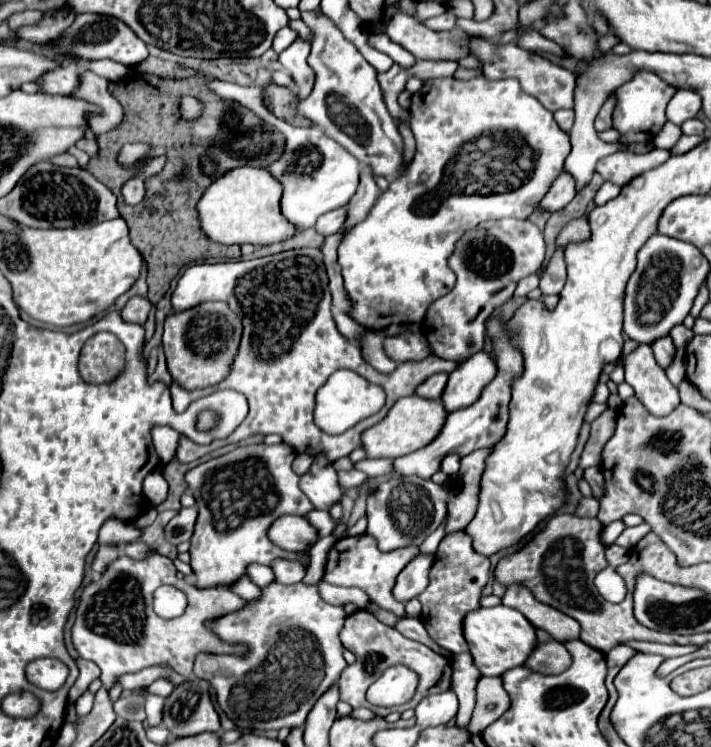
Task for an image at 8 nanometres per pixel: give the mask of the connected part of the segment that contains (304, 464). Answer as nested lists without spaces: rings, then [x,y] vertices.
[[[297,454],[293,461],[292,468],[297,475],[305,474],[313,462],[313,457],[308,454]]]

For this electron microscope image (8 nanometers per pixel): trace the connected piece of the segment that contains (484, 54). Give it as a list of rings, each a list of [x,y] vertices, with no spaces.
[[[473,36],[469,40],[469,50],[473,58],[479,58],[485,70],[485,78],[491,80],[503,80],[503,78],[517,78],[523,86],[523,90],[531,96],[535,96],[549,112],[555,112],[559,108],[573,108],[573,90],[575,90],[575,78],[569,70],[563,70],[561,66],[555,66],[547,62],[545,58],[531,54],[515,44],[495,44],[487,38]]]

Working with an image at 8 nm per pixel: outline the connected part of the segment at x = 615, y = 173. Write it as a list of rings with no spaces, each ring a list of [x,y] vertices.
[[[653,148],[647,154],[633,154],[633,152],[617,152],[611,156],[605,156],[597,162],[597,172],[603,176],[603,180],[613,182],[615,186],[623,188],[633,178],[641,176],[643,172],[663,164],[669,158],[669,150]]]

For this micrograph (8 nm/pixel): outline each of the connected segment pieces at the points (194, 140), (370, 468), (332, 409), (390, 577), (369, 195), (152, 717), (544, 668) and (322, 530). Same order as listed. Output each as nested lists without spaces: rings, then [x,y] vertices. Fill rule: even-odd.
[[[135,74],[121,82],[111,82],[109,90],[121,102],[125,110],[123,126],[115,132],[101,134],[97,138],[99,152],[119,152],[125,142],[145,142],[155,148],[155,154],[167,154],[167,164],[159,174],[145,180],[147,200],[129,206],[123,202],[121,186],[125,180],[133,178],[135,170],[125,170],[117,164],[117,156],[97,156],[89,164],[89,172],[109,186],[119,198],[119,212],[121,218],[129,226],[131,242],[139,248],[147,264],[147,282],[149,282],[149,300],[157,304],[165,292],[169,290],[171,280],[179,274],[183,264],[195,262],[201,258],[239,258],[241,246],[225,246],[217,244],[205,236],[199,224],[197,202],[201,200],[203,192],[225,172],[237,166],[257,166],[269,168],[275,160],[281,158],[285,150],[283,134],[277,132],[273,126],[265,124],[255,112],[241,106],[233,100],[223,100],[215,92],[207,88],[215,76],[211,74],[195,74],[191,78],[159,78],[155,74]],[[181,96],[195,96],[203,102],[203,114],[197,120],[183,120],[179,112]],[[205,148],[211,148],[213,156],[217,156],[219,170],[207,176],[199,170],[199,156],[205,154]]]
[[[383,458],[383,460],[363,460],[363,462],[357,462],[355,466],[357,466],[357,470],[367,472],[371,478],[385,476],[385,474],[391,474],[393,472],[393,460],[391,458]]]
[[[337,370],[329,376],[329,380],[317,390],[317,406],[315,406],[315,424],[327,434],[341,434],[355,426],[359,420],[373,416],[383,408],[386,400],[381,386],[359,378],[359,374],[351,370]]]
[[[367,534],[353,536],[353,538],[347,536],[347,538],[335,542],[335,546],[331,548],[329,560],[327,560],[327,570],[325,570],[323,578],[331,584],[361,588],[369,596],[371,602],[379,604],[385,610],[391,610],[399,618],[405,618],[405,606],[393,598],[391,590],[395,586],[395,580],[397,580],[399,572],[415,558],[417,552],[419,552],[417,546],[407,546],[403,550],[393,550],[391,554],[383,554],[375,546],[375,538],[371,538]]]
[[[361,164],[361,184],[359,190],[355,192],[355,196],[351,198],[351,202],[347,204],[347,222],[345,226],[355,226],[357,222],[361,222],[367,212],[371,210],[371,206],[375,204],[375,196],[379,194],[379,186],[375,184],[375,174],[371,170],[371,166]]]
[[[141,688],[135,690],[135,694],[141,694],[147,702],[145,702],[145,710],[147,710],[147,724],[149,726],[159,726],[161,724],[161,718],[163,718],[163,706],[165,706],[165,700],[155,696],[155,694],[145,694]]]
[[[549,640],[533,650],[525,666],[541,674],[561,674],[571,666],[571,654],[567,654],[567,648],[561,642]]]
[[[313,510],[313,512],[307,516],[307,520],[319,530],[319,538],[331,534],[333,528],[335,528],[335,522],[333,522],[333,518],[329,516],[327,510]]]

